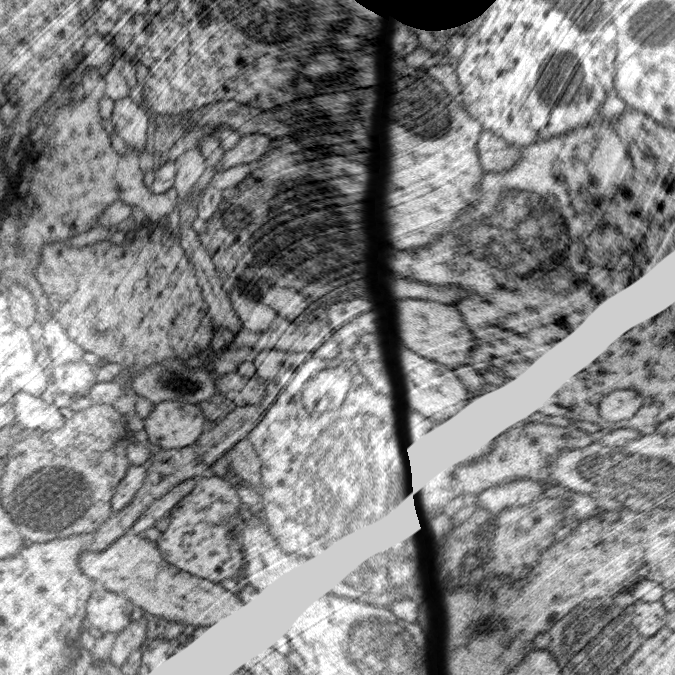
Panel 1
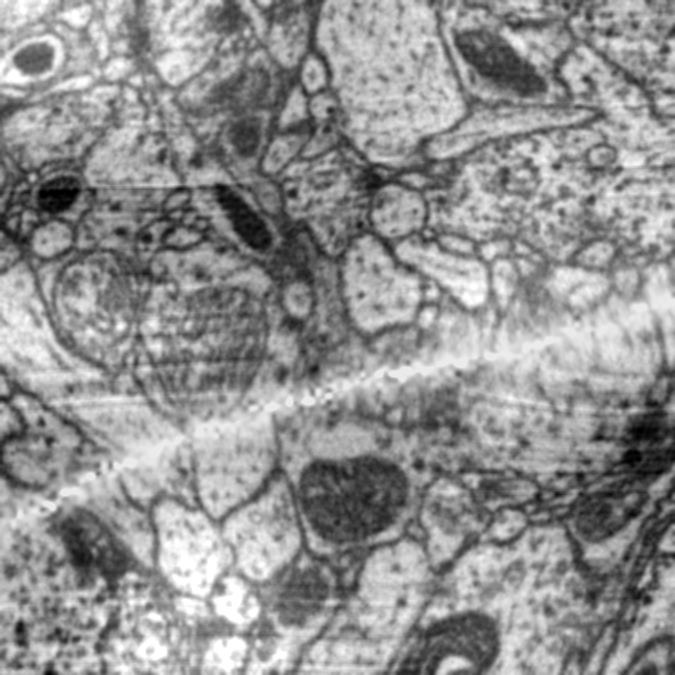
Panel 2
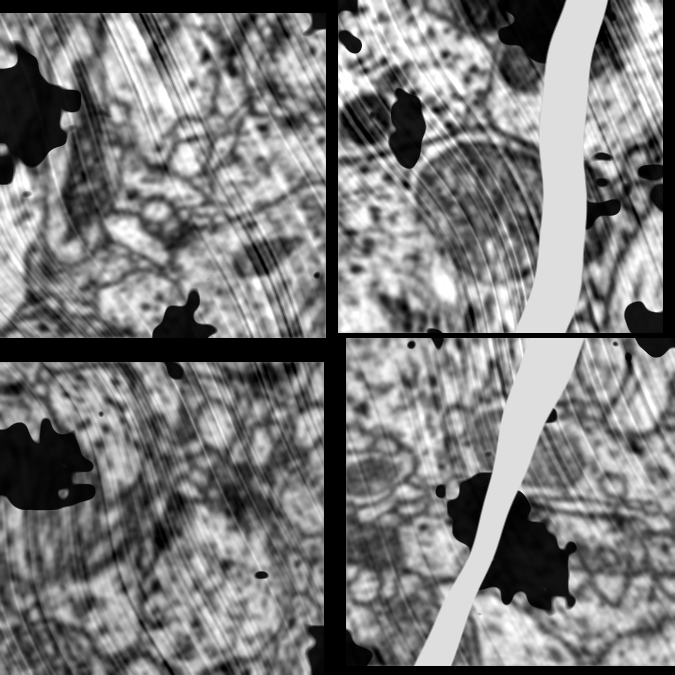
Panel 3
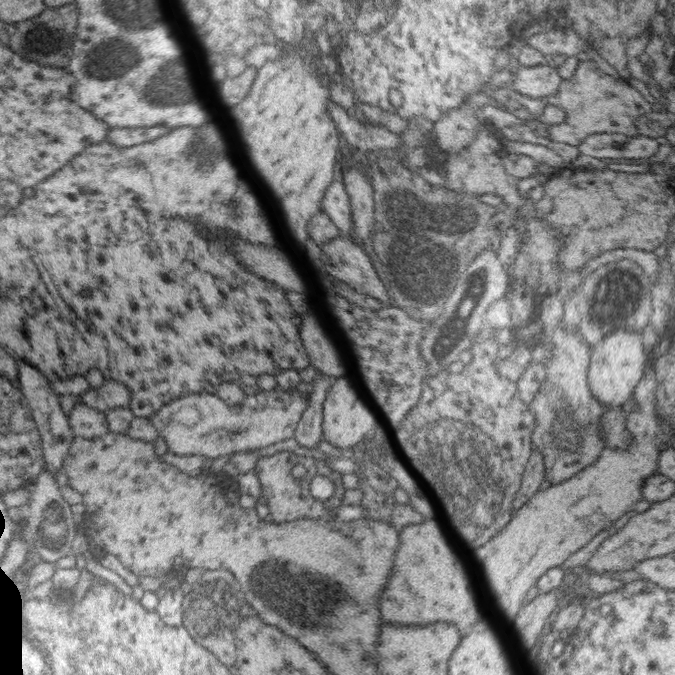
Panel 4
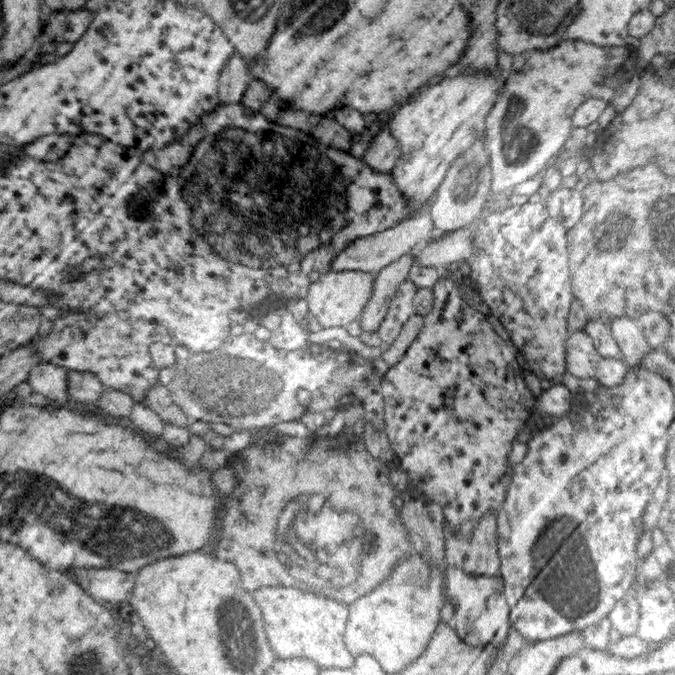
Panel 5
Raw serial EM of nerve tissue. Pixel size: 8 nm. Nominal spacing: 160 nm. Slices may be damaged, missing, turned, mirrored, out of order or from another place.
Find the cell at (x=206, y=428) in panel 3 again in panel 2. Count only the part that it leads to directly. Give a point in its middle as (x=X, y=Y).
(x=50, y=239)

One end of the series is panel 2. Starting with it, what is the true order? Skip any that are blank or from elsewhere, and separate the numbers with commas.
2, 4, 1, 3, 5

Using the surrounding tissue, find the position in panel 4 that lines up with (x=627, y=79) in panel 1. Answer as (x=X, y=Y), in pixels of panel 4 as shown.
(x=79, y=128)

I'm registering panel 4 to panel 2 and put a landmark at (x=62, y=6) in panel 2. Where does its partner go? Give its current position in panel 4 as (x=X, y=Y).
(x=575, y=104)

